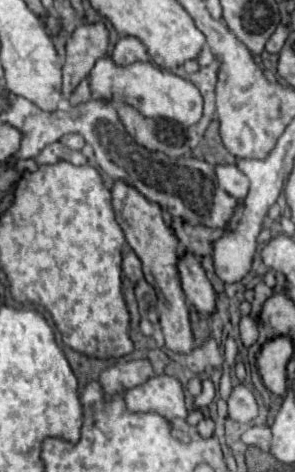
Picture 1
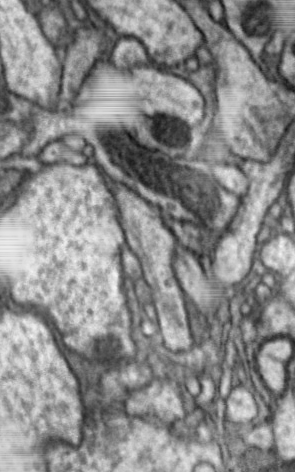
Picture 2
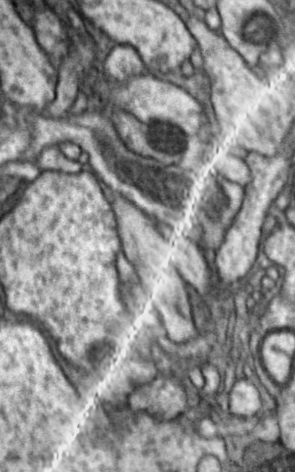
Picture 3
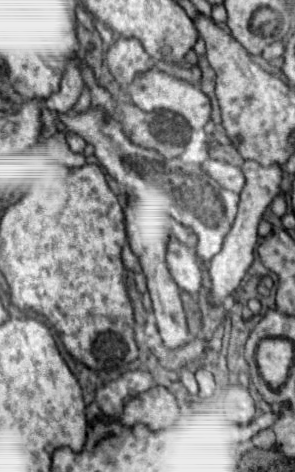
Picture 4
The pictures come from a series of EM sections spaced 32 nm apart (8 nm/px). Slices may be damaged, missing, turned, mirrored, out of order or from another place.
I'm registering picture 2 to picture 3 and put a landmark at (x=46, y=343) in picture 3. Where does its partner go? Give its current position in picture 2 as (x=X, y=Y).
(x=51, y=336)

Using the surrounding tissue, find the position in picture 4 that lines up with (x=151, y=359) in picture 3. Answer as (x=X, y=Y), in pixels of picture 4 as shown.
(x=147, y=367)

